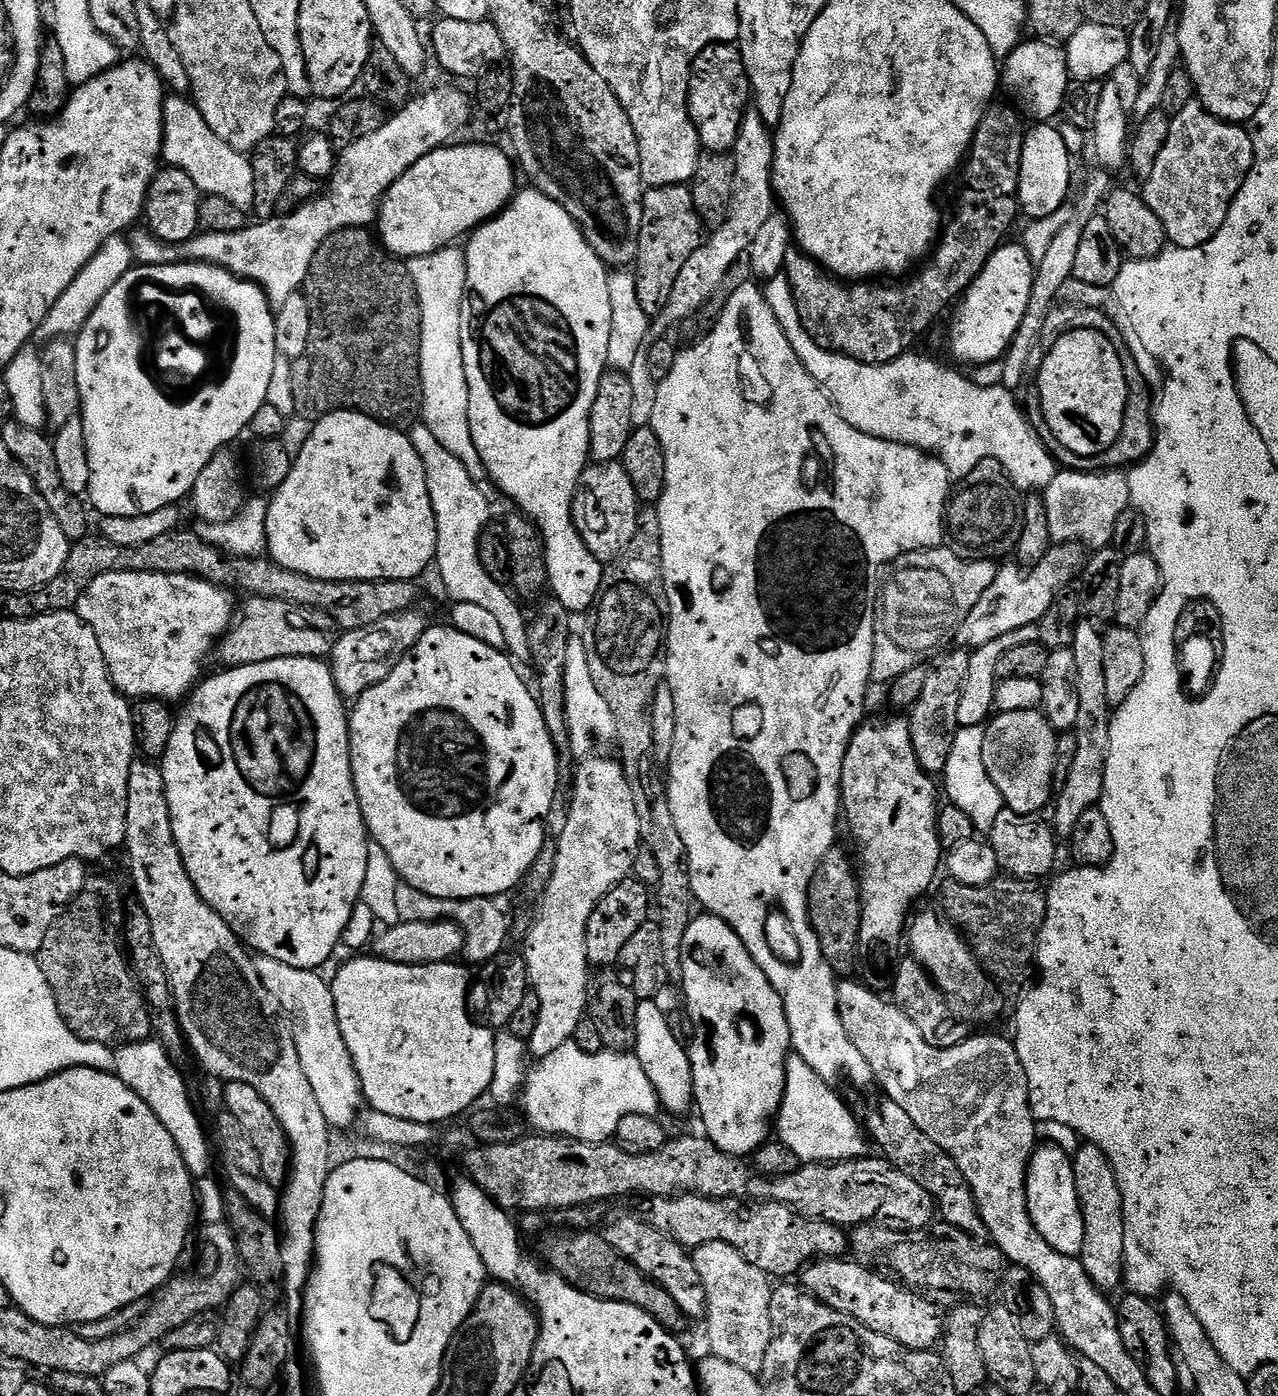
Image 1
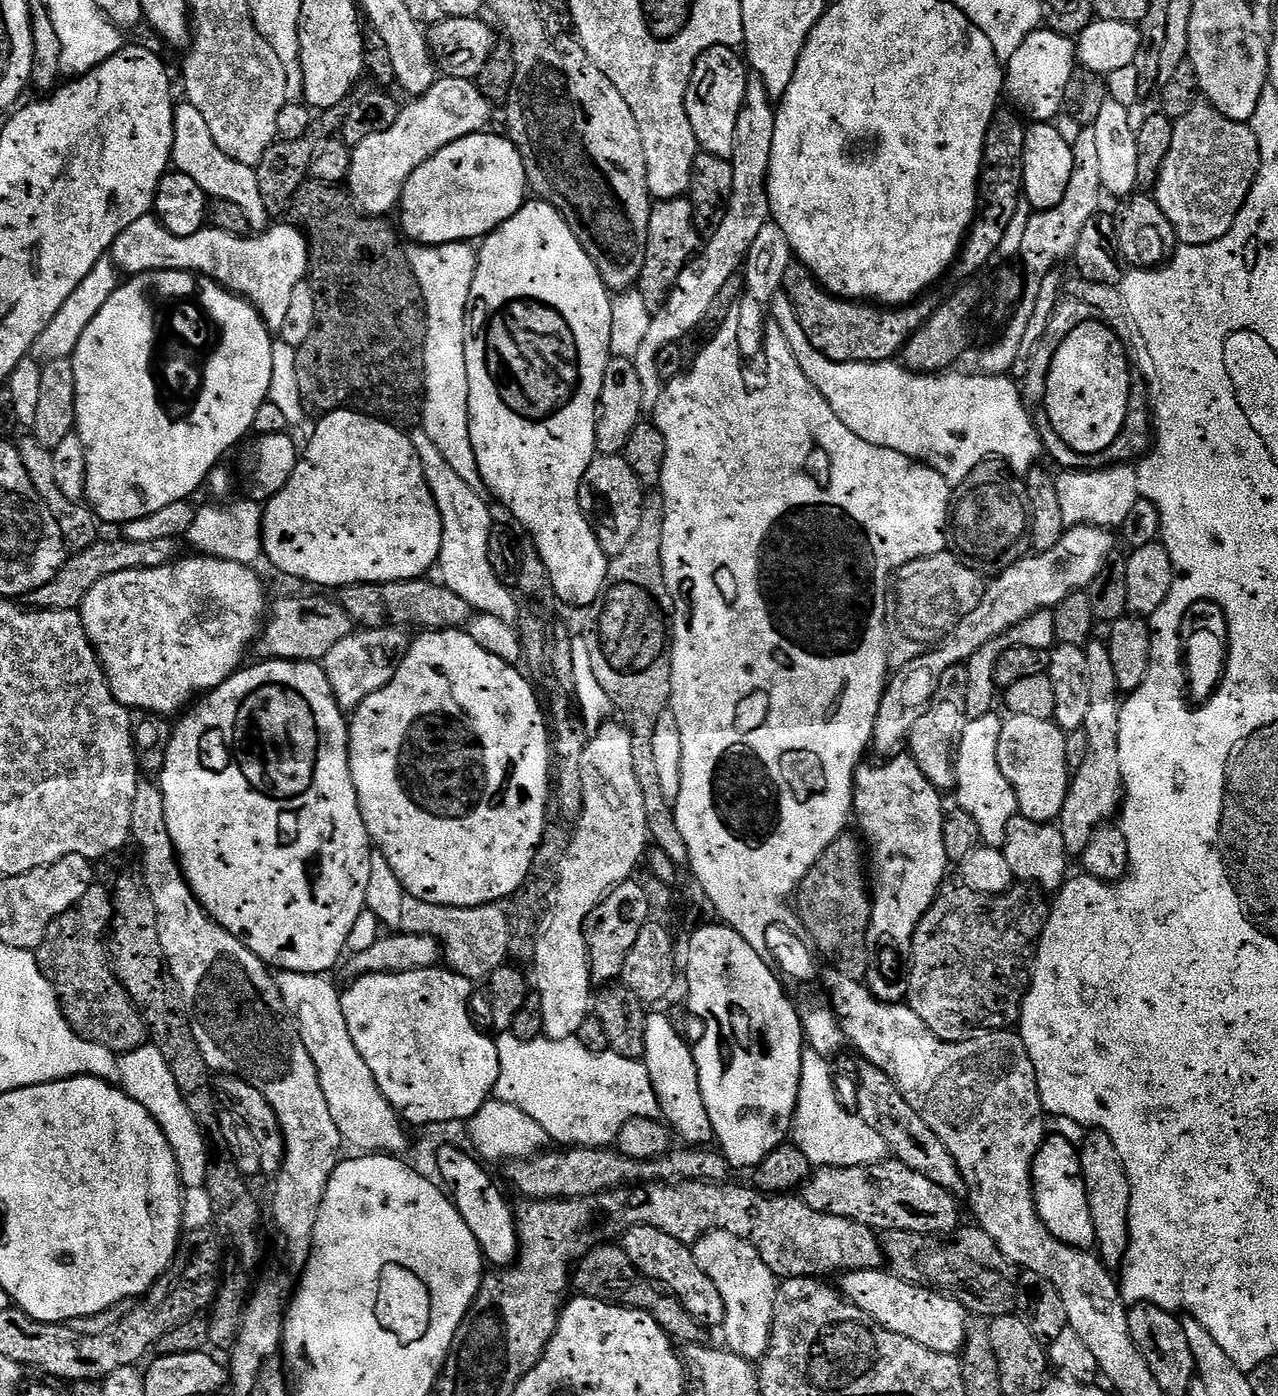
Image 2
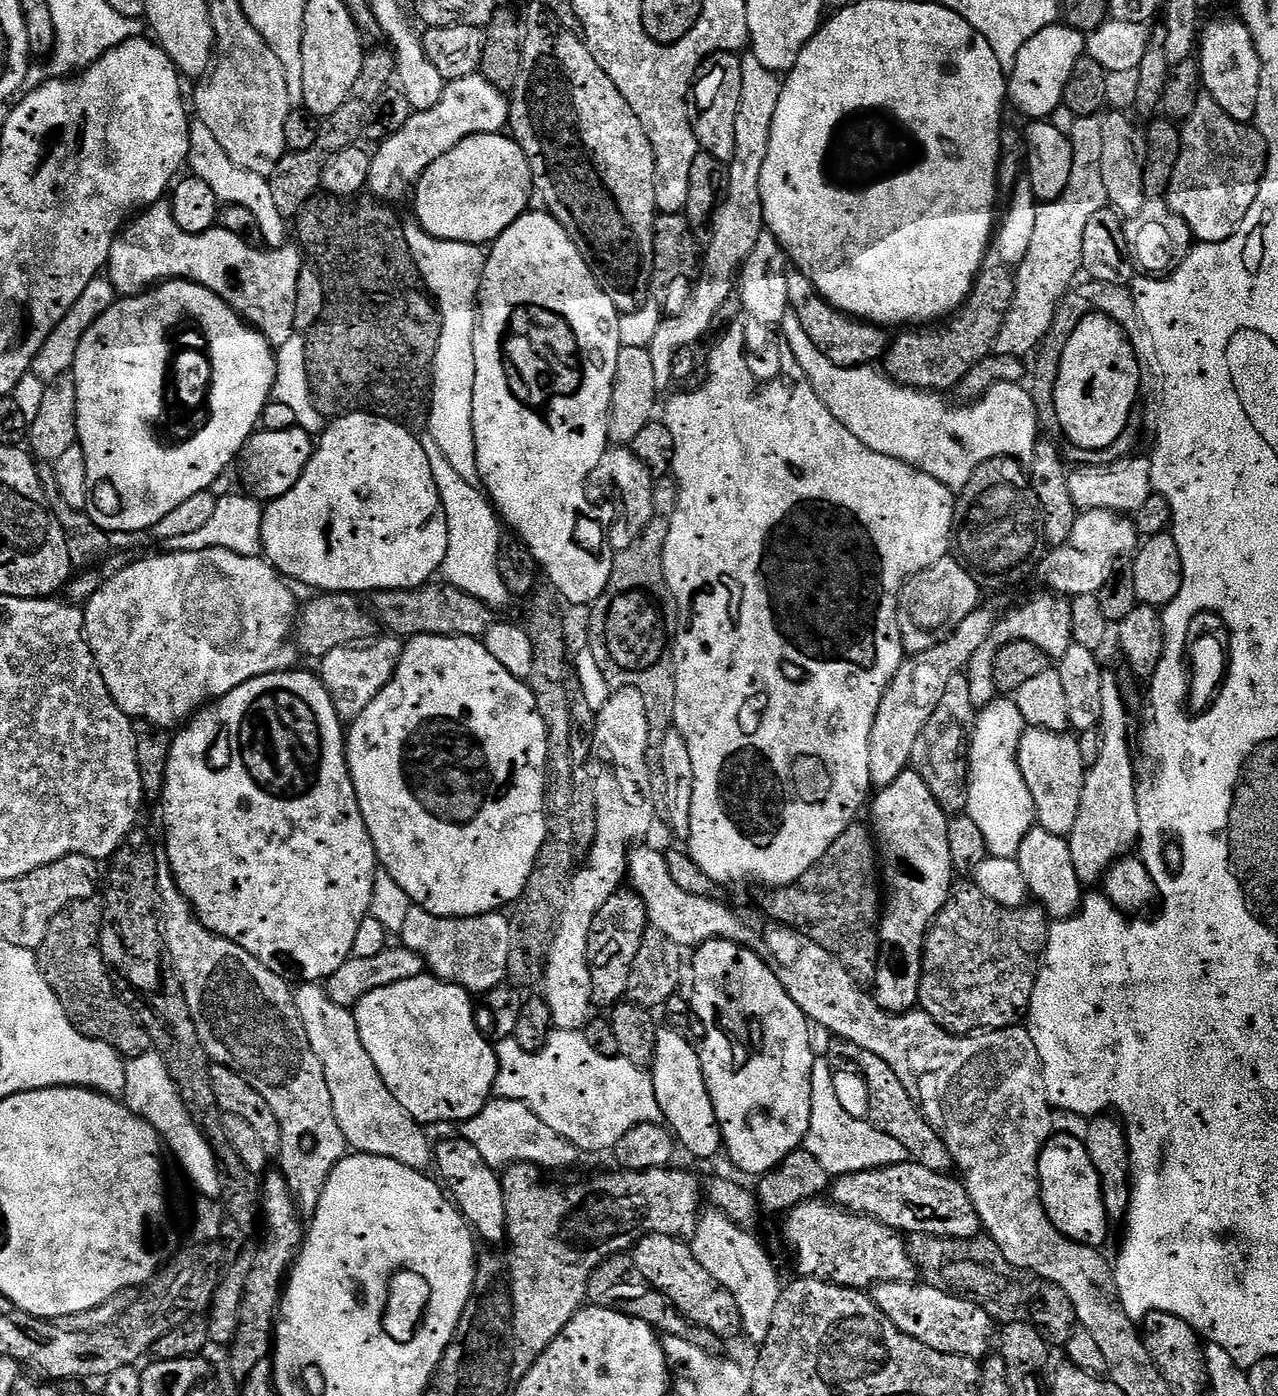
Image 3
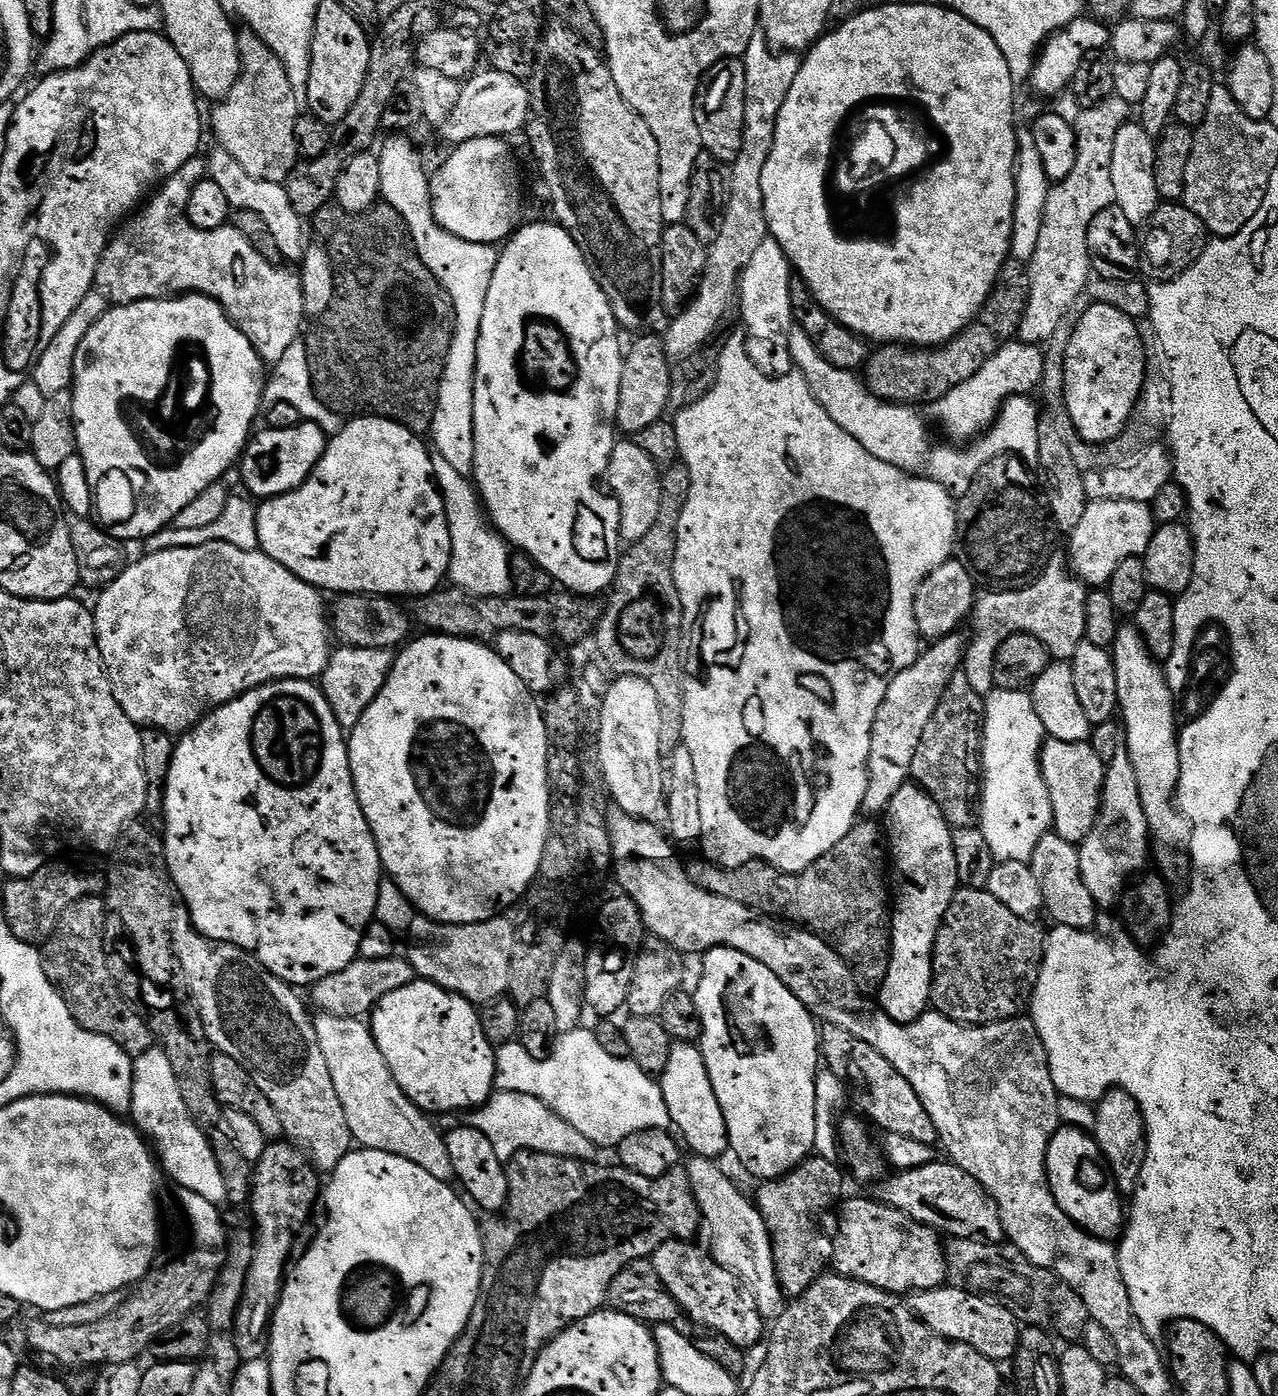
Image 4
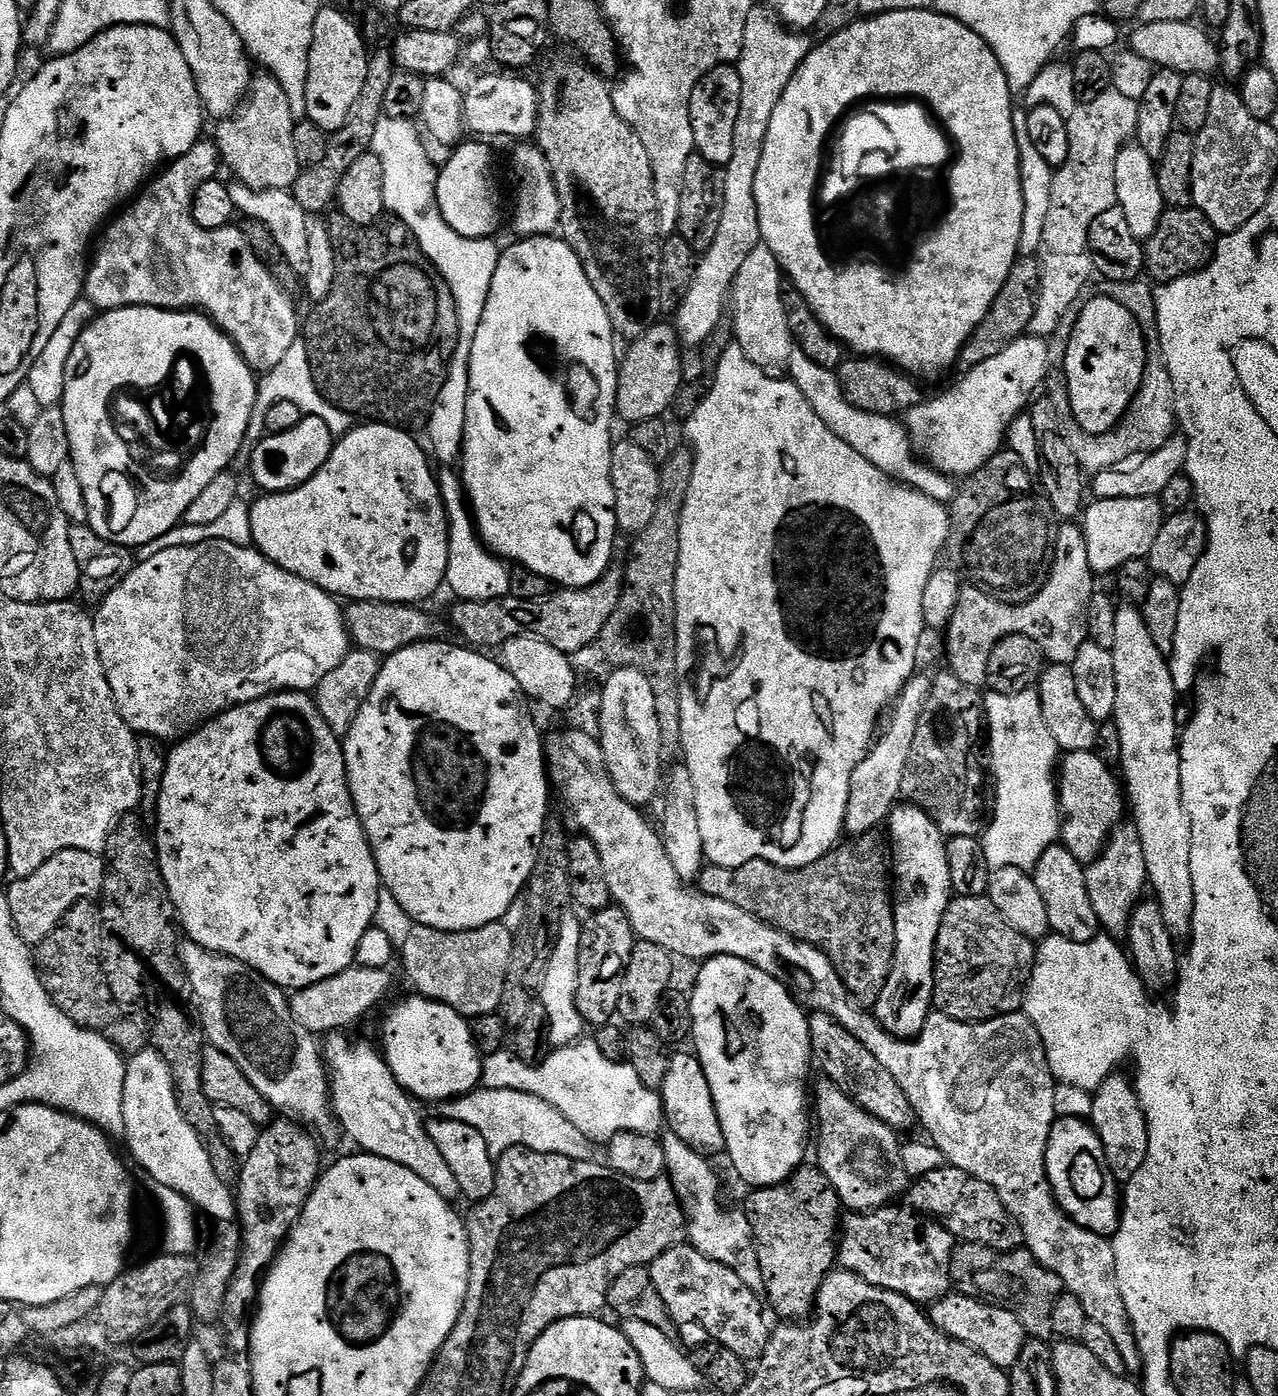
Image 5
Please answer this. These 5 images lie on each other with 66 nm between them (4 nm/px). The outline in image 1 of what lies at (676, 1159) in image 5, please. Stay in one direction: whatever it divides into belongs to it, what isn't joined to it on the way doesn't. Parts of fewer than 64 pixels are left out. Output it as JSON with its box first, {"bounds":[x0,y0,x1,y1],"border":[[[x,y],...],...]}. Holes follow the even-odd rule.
{"bounds":[691,1242,774,1374],"border":[[[706,1242],[701,1248],[695,1249],[691,1253],[694,1266],[698,1270],[698,1278],[702,1278],[702,1286],[708,1295],[708,1314],[706,1323],[708,1323],[708,1344],[710,1347],[711,1355],[722,1358],[726,1362],[734,1362],[734,1366],[742,1366],[742,1370],[751,1372],[753,1374],[760,1374],[765,1371],[768,1363],[768,1347],[772,1345],[772,1337],[774,1329],[772,1327],[772,1311],[770,1310],[770,1302],[772,1301],[772,1290],[774,1287],[773,1281],[762,1270],[755,1268],[752,1263],[744,1257],[737,1248],[730,1246],[726,1242]]]}

